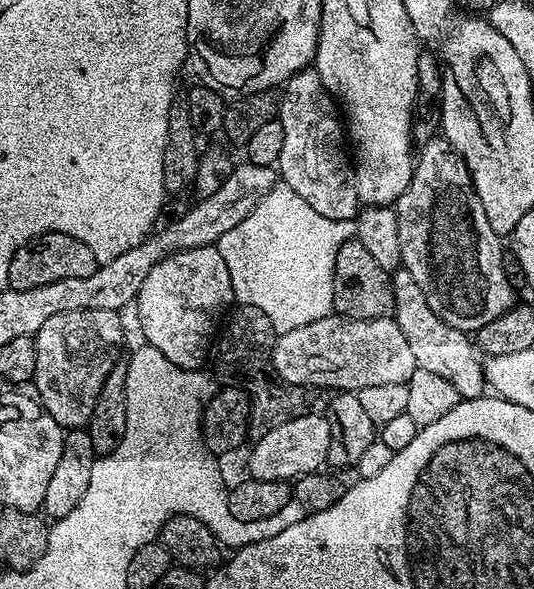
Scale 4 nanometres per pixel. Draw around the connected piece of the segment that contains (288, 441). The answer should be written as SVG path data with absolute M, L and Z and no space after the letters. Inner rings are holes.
M327 415L303 416L290 422L282 422L282 426L274 426L270 434L262 434L262 438L251 446L253 448L248 456L247 472L251 479L295 482L298 477L321 471L325 467L330 450Z

